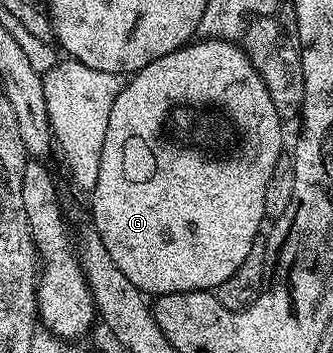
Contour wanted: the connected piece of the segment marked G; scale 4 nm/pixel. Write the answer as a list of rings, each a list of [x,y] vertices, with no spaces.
[[[218,36],[190,41],[188,44],[179,47],[175,52],[147,64],[147,68],[137,71],[122,85],[119,96],[115,100],[115,108],[111,108],[111,120],[107,120],[107,136],[103,139],[103,160],[99,160],[99,184],[95,184],[95,188],[91,192],[91,198],[93,198],[93,222],[91,222],[91,226],[103,240],[107,252],[111,252],[111,260],[115,260],[115,268],[119,268],[119,272],[123,272],[123,276],[127,276],[127,280],[131,280],[131,284],[135,284],[135,288],[139,288],[149,296],[182,294],[192,290],[216,291],[217,286],[223,284],[223,280],[227,280],[227,276],[231,276],[231,272],[235,272],[235,268],[239,268],[239,264],[243,264],[243,260],[247,260],[247,252],[251,252],[254,242],[258,241],[260,234],[257,233],[261,230],[261,221],[265,222],[267,218],[264,212],[264,196],[266,195],[269,177],[272,176],[277,162],[283,158],[283,152],[281,152],[283,119],[271,100],[271,92],[267,92],[267,84],[263,84],[259,72],[251,64],[251,60],[246,56],[244,49],[238,43],[236,46],[233,42],[224,42],[223,38]]]

